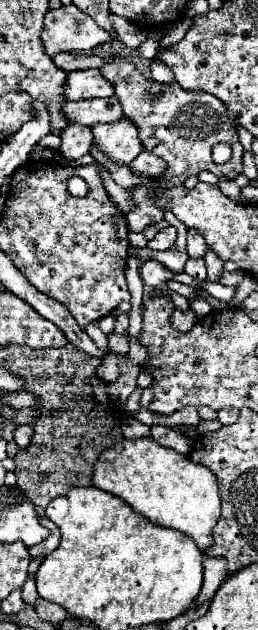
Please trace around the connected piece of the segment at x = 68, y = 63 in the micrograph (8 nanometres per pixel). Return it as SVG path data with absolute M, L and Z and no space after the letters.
M62 53L52 57L62 71L78 71L78 69L90 69L90 67L102 67L106 61L98 55L88 55L88 53Z

